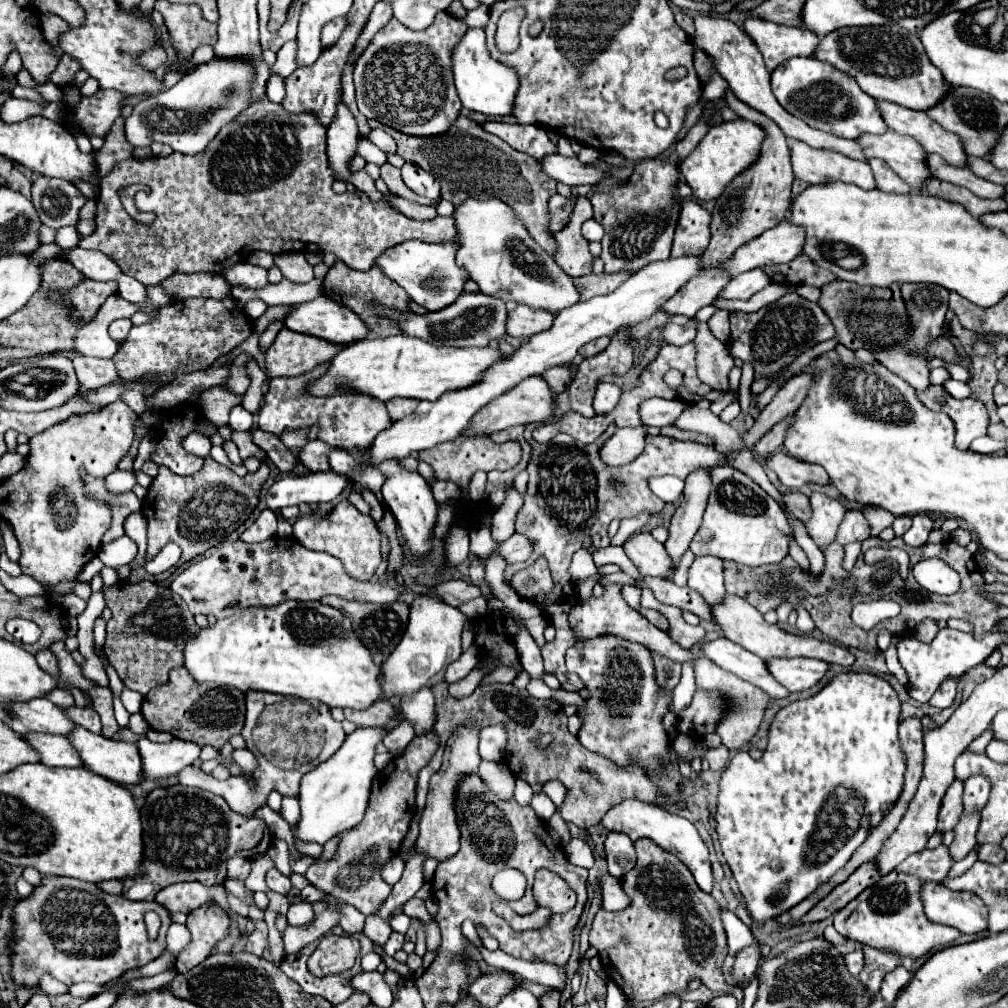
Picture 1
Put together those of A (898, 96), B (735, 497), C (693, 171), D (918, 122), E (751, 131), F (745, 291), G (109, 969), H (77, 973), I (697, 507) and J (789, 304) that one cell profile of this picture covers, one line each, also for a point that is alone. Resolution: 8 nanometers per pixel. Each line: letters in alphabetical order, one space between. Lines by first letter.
A
B
C E
D
F
G H
I
J

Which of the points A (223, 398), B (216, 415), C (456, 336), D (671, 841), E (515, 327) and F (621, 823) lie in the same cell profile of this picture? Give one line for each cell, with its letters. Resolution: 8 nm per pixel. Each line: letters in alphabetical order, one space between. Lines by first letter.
A B
C
D F
E

